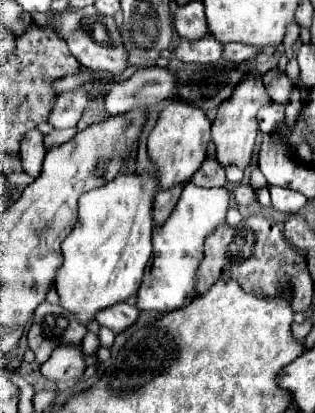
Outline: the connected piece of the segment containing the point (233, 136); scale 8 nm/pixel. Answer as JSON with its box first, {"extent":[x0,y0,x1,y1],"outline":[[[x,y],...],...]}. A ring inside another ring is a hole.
{"extent":[211,74,273,170],"outline":[[[245,74],[245,78],[235,86],[231,98],[227,98],[219,106],[217,118],[215,118],[213,128],[211,128],[211,136],[213,136],[213,142],[217,146],[217,160],[221,162],[221,166],[235,164],[241,170],[245,170],[249,166],[251,154],[253,154],[253,148],[255,148],[255,140],[259,136],[257,112],[265,106],[271,106],[271,104],[273,104],[273,100],[267,94],[263,78],[253,76],[253,74]]]}

